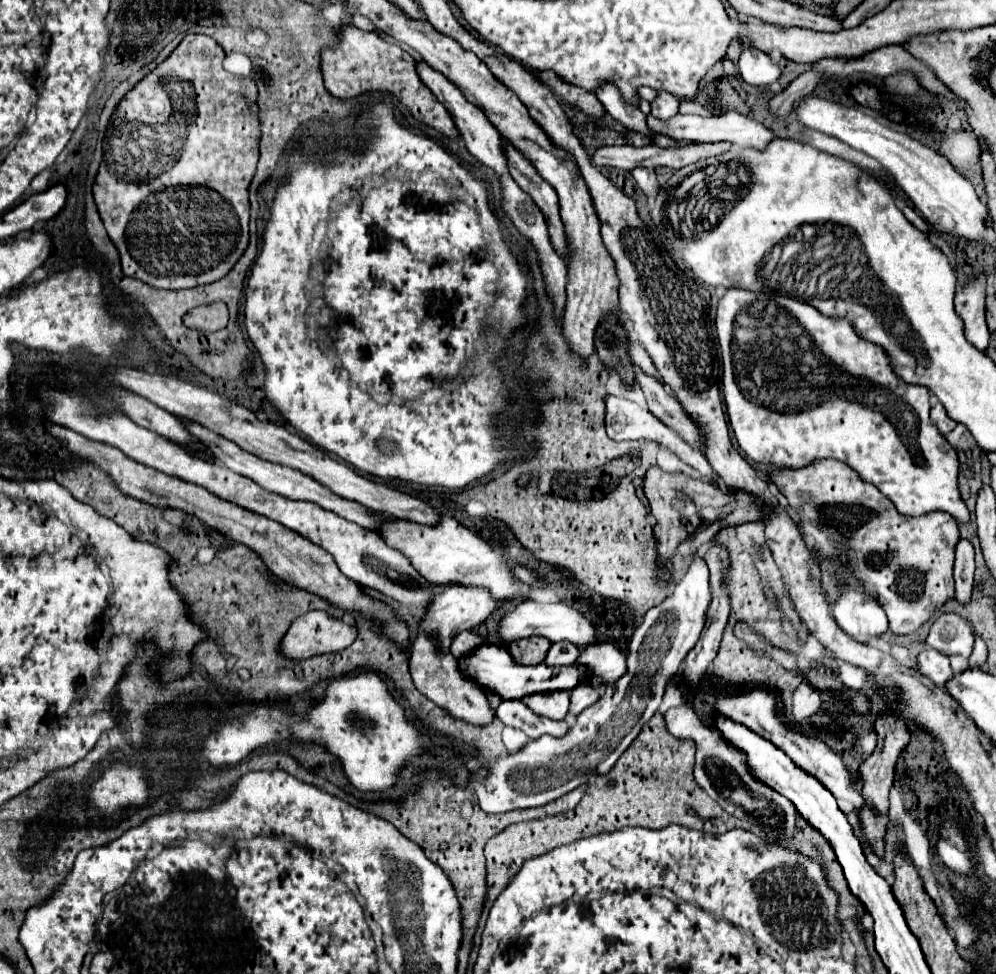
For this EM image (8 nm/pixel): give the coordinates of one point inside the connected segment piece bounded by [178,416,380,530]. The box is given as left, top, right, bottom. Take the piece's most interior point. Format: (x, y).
(284, 481)

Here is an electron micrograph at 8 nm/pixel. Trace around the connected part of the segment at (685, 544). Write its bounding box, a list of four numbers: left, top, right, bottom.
[644,466,762,582]

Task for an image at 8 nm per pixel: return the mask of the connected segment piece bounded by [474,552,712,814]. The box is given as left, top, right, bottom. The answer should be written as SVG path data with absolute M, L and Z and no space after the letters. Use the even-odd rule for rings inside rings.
M696 552L684 578L676 584L674 594L662 602L662 610L666 610L672 618L648 618L648 612L644 614L642 624L630 640L626 672L616 682L608 684L594 706L588 706L576 718L576 724L564 738L542 736L538 740L530 740L516 754L496 760L492 774L474 788L478 806L488 814L544 806L586 784L590 780L586 774L610 772L622 752L640 734L642 726L656 714L668 682L678 674L680 662L694 648L694 642L706 622L710 598L712 588L708 580L708 566L702 554Z

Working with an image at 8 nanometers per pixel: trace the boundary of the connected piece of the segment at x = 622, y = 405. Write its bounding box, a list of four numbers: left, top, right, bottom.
[606,394,716,478]

